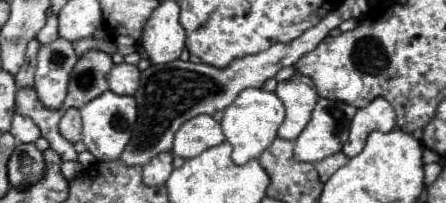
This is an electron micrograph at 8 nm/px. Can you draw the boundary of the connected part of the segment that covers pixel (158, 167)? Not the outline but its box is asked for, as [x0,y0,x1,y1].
[144,153,172,185]

